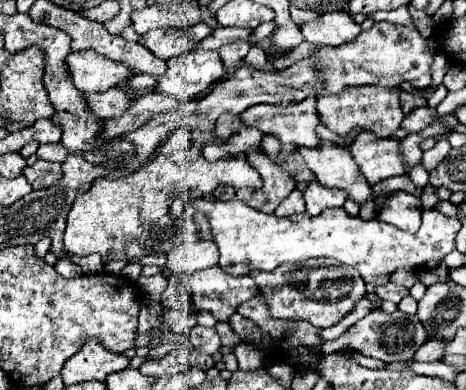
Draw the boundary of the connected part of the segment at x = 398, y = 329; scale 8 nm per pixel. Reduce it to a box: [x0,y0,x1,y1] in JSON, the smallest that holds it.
[325,309,427,363]

